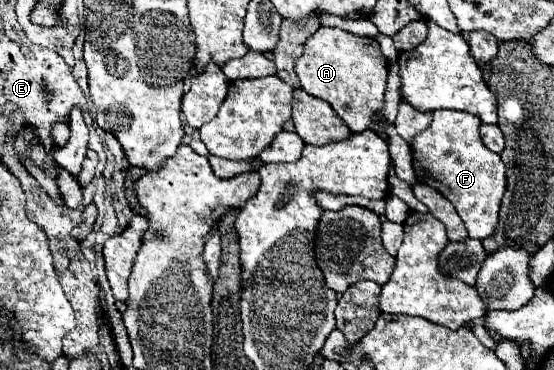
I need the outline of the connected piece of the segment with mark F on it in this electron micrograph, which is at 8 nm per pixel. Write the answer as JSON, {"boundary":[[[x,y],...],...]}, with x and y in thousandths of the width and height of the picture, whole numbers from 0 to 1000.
{"boundary":[[[787,297],[780,335],[744,384],[747,459],[755,492],[765,492],[809,535],[834,589],[845,643],[874,649],[899,600],[903,535],[910,524],[910,443],[903,422],[877,405],[866,378],[863,319],[848,303]]]}

